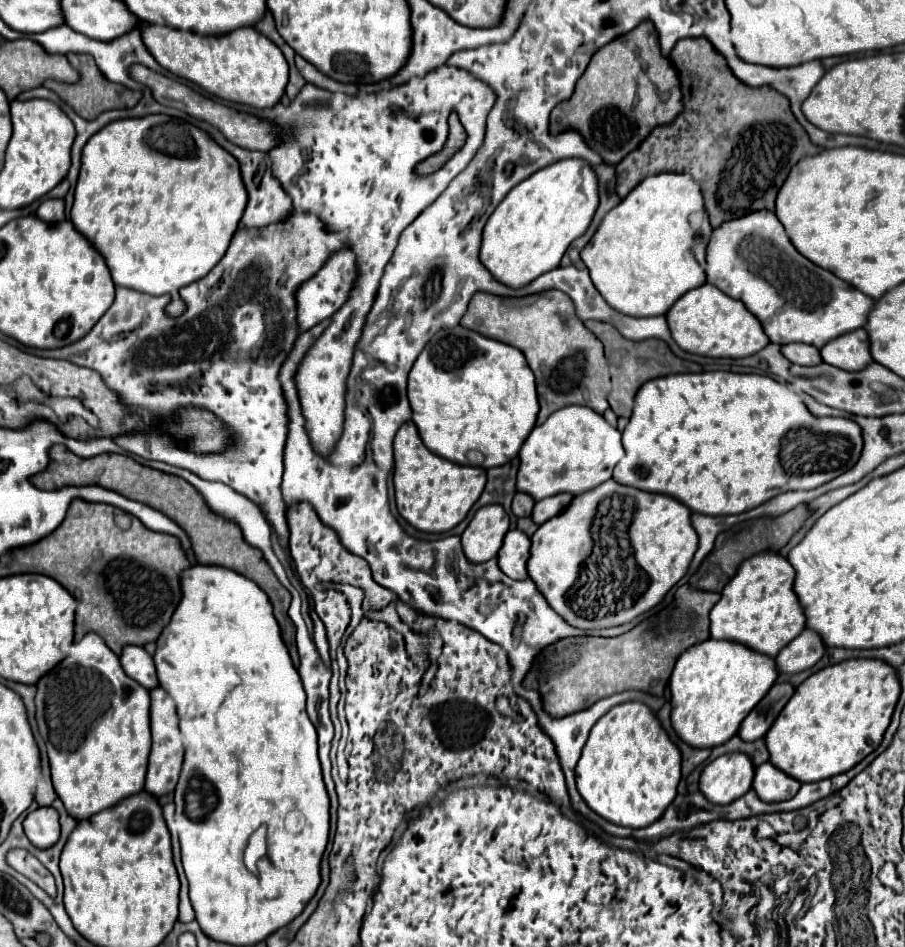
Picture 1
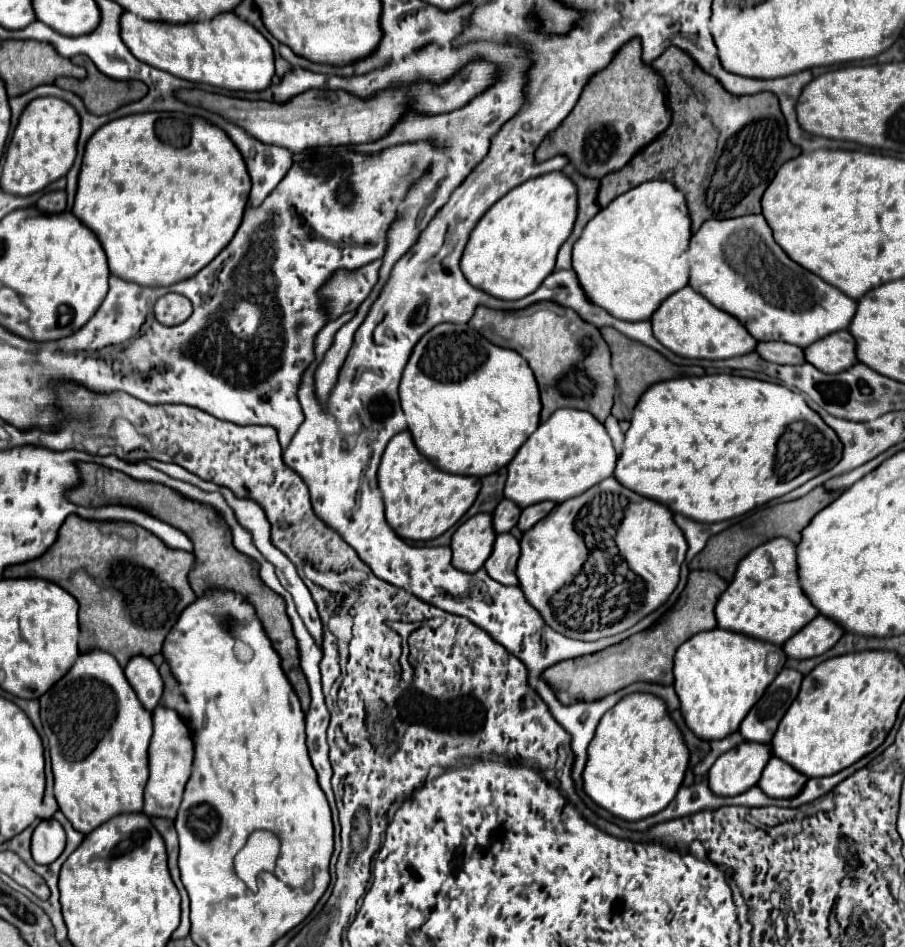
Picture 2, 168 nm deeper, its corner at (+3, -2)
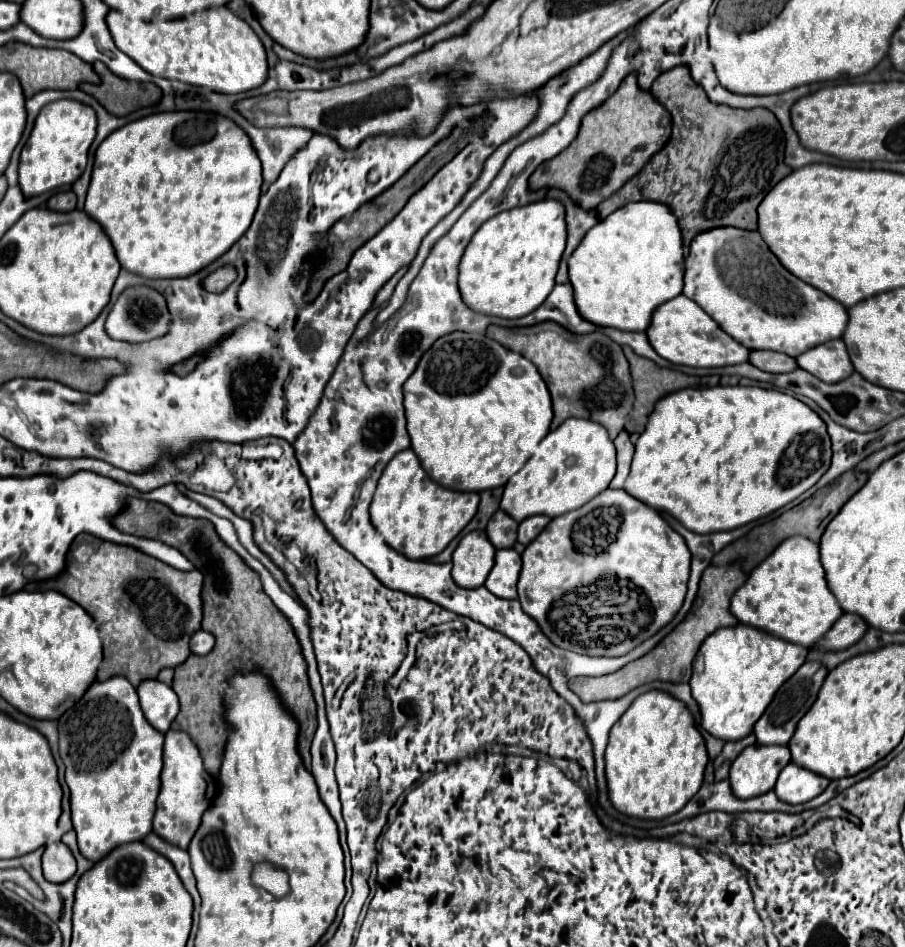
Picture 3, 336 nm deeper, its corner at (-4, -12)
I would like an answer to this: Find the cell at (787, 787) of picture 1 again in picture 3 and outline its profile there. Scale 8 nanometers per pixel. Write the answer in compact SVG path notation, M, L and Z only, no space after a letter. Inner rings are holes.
M790 763L780 771L774 793L780 797L780 801L798 805L820 795L828 787L828 783L830 781L826 777L820 777L808 769Z

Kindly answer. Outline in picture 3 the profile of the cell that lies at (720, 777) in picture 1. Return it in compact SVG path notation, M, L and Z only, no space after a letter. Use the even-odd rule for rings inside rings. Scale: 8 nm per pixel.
M786 745L746 747L730 767L730 787L734 797L750 799L774 789L778 773L790 763Z

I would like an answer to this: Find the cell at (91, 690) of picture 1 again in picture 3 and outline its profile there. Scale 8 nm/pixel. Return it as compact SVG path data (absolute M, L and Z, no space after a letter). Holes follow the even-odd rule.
M114 675L102 683L94 681L84 697L60 715L58 739L60 759L66 767L64 779L70 787L72 825L78 835L80 853L96 863L116 845L144 839L152 831L152 817L160 791L164 735L146 721L132 683L122 675Z

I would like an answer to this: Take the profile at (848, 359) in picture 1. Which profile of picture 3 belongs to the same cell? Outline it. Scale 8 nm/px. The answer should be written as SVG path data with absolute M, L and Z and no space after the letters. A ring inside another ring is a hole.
M842 339L828 341L796 357L798 365L816 375L824 383L836 383L854 373L854 365L848 357L848 349Z

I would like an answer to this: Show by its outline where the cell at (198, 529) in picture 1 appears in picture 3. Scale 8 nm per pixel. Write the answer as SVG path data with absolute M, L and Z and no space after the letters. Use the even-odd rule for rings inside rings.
M128 497L124 509L116 517L112 517L112 525L116 529L164 541L180 549L196 565L196 569L204 573L202 629L210 631L216 637L216 647L212 649L212 653L186 659L174 669L172 689L180 699L180 713L172 723L172 729L184 731L192 737L192 741L200 749L206 771L216 777L226 743L224 737L228 731L222 719L220 685L226 683L230 675L258 665L258 669L262 669L262 673L272 679L286 709L300 723L298 749L306 767L310 767L310 743L316 733L316 701L310 689L308 665L302 655L300 641L292 625L288 625L288 619L262 591L258 573L252 571L228 545L224 545L224 541L218 537L216 529L208 521L206 527L196 527L198 523L198 519L172 513L168 505L136 497Z

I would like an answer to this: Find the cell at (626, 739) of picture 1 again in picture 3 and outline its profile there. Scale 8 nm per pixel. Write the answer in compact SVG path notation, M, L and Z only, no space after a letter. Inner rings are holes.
M648 691L634 699L612 727L604 759L608 799L614 809L636 819L662 821L696 795L708 753L684 703L664 691Z

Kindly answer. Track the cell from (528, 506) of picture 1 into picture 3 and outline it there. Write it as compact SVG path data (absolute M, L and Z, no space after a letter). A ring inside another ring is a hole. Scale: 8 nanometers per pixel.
M496 511L486 527L486 533L496 549L504 549L516 543L516 529L518 529L518 523L512 517L508 517L508 513Z

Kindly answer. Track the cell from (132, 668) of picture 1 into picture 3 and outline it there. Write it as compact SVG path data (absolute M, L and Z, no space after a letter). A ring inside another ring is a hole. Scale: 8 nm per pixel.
M144 679L138 685L138 697L148 723L160 729L160 733L166 733L172 719L178 715L178 697L172 687L158 679Z

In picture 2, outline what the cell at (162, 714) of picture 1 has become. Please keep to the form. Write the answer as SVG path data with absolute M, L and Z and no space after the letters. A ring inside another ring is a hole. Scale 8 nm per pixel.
M157 707L153 711L153 737L149 745L149 781L145 787L145 807L143 813L147 817L165 817L175 819L177 809L183 799L183 789L191 777L191 765L193 765L193 741L189 737L189 731L177 711Z

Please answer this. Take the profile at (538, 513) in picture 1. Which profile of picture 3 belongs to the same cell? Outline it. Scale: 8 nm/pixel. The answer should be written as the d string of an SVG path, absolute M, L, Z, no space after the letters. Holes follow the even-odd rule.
M534 515L534 517L528 517L520 523L518 527L518 541L522 545L528 545L532 539L536 539L536 535L550 523L550 517L546 515Z

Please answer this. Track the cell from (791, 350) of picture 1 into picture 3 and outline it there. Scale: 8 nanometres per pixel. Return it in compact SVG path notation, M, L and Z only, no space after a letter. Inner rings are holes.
M752 351L750 363L768 373L790 373L798 369L794 357L788 357L786 353L776 353L776 351Z

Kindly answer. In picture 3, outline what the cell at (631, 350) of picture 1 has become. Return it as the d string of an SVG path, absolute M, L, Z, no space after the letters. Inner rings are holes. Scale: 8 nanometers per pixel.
M626 345L622 347L622 351L630 363L630 377L632 377L632 385L634 385L634 393L636 393L634 409L626 421L628 433L644 431L646 419L648 419L650 411L654 409L654 403L658 399L662 399L664 395L680 391L684 387L702 385L700 377L690 377L680 371L658 367L654 361L648 361L648 359L632 353L632 349L628 349Z

